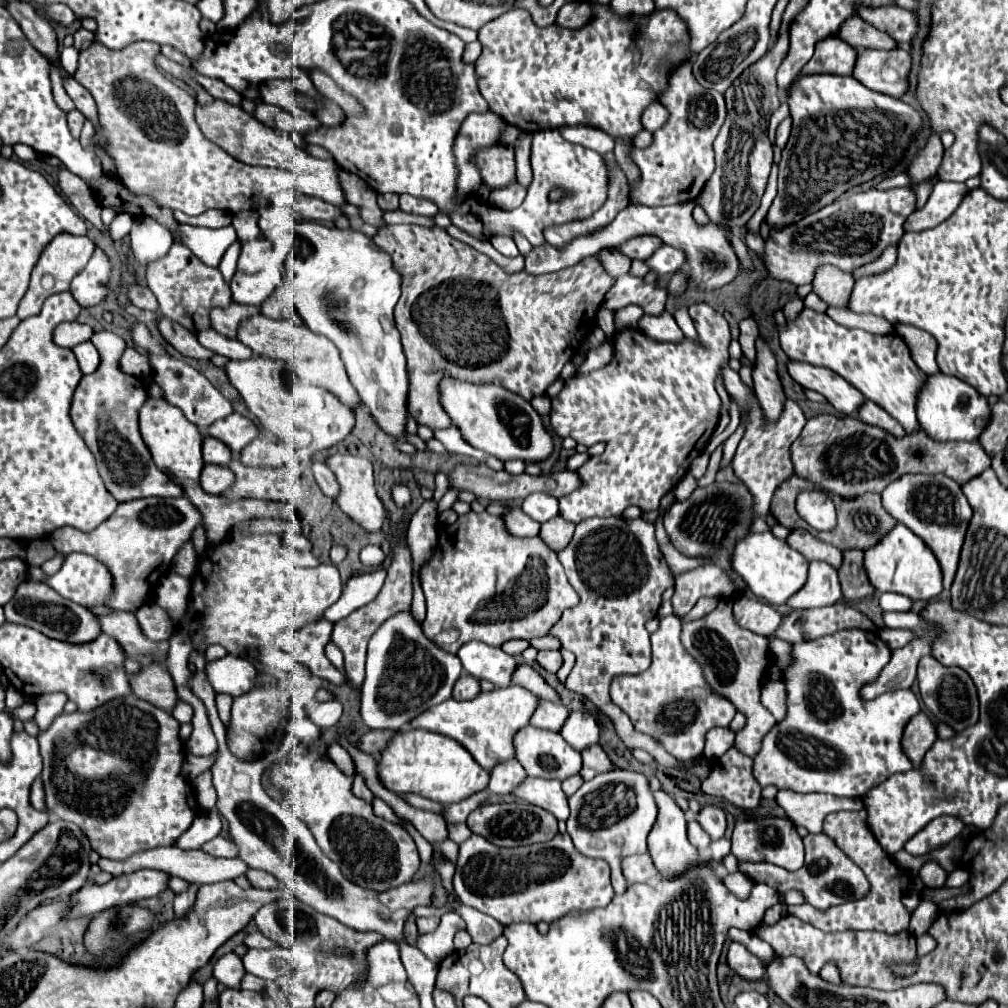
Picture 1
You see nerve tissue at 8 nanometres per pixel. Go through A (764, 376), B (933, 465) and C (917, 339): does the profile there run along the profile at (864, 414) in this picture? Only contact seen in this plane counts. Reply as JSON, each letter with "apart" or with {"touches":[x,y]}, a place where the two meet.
{"A":"apart","B":{"touches":[879,427]},"C":"apart"}

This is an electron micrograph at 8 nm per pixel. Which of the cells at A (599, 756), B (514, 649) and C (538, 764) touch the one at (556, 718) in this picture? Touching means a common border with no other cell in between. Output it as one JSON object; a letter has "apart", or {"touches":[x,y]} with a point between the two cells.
{"A":"apart","B":"apart","C":{"touches":[543,728]}}

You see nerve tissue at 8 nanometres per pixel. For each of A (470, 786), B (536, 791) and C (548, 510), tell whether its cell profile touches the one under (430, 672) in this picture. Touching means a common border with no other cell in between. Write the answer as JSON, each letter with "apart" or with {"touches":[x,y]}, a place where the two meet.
{"A":{"touches":[401,728]},"B":"apart","C":"apart"}

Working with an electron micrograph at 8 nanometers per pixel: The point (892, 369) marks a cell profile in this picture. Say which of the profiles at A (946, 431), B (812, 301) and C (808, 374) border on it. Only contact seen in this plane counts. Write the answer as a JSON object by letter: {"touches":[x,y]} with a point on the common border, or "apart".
{"A":{"touches":[915,403]},"B":{"touches":[816,310]},"C":{"touches":[834,372]}}

